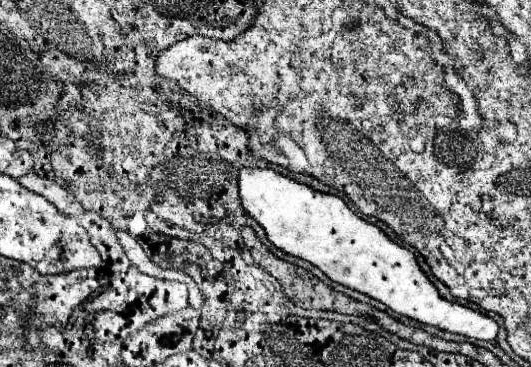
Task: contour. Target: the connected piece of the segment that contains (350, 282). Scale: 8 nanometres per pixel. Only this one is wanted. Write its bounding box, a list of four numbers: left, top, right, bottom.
[239,168,499,342]

